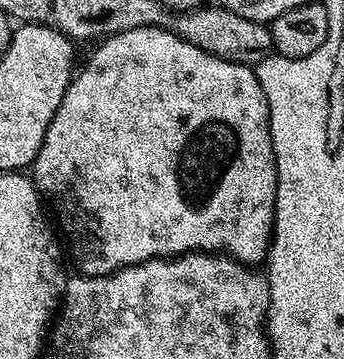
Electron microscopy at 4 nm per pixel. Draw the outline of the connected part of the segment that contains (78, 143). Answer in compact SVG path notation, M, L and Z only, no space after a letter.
M135 28L134 30L126 30L119 32L113 36L101 39L95 45L96 49L92 52L92 57L83 64L75 73L72 84L66 90L66 94L62 98L62 106L58 106L58 110L54 114L54 118L50 122L50 126L46 130L46 138L42 142L42 146L38 150L36 160L30 165L30 175L32 181L36 183L41 197L56 211L55 223L60 223L59 231L68 235L68 244L66 240L66 248L72 251L72 260L76 263L75 271L85 276L105 276L111 272L117 272L120 268L125 268L131 264L138 262L146 262L147 260L155 260L157 258L175 258L183 256L185 252L214 252L231 256L232 259L240 261L242 264L249 266L260 266L265 263L268 255L268 246L272 242L272 223L274 222L274 214L276 213L276 159L274 158L274 146L272 145L272 135L270 134L270 114L268 113L268 103L266 102L266 94L262 90L262 86L258 82L255 71L247 64L235 64L229 60L218 58L214 54L210 54L206 50L202 50L198 46L194 46L190 42L186 42L182 38L178 38L173 32L167 32L164 28Z

